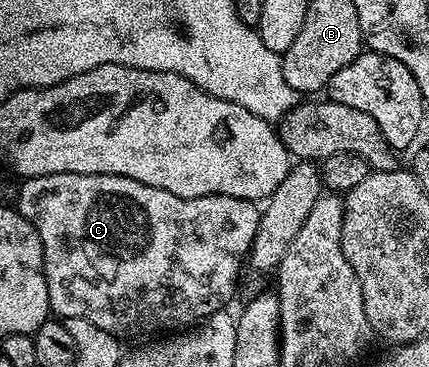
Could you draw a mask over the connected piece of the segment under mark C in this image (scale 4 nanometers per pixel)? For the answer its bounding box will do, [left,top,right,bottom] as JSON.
[16,174,259,340]

